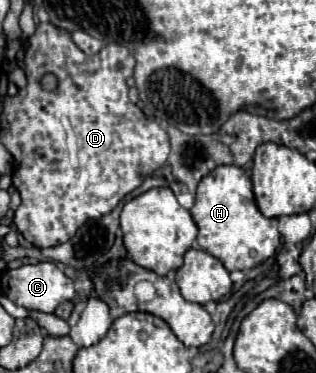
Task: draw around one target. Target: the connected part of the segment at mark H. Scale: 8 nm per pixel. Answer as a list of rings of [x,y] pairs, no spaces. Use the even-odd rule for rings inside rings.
[[[219,165],[215,171],[211,171],[211,175],[201,179],[191,215],[199,229],[199,247],[217,257],[227,271],[253,269],[269,259],[281,243],[277,219],[269,219],[257,209],[251,177],[237,165]]]

